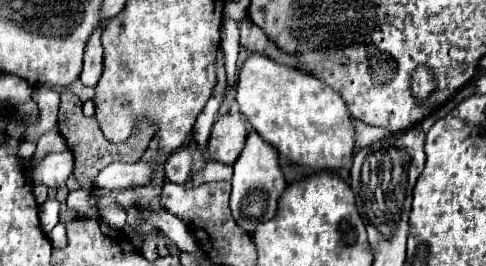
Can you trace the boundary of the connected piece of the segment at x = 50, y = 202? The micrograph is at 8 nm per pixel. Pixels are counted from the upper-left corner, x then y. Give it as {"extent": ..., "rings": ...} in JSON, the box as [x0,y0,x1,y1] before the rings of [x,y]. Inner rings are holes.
{"extent":[41,199,61,233],"rings":[[[47,199],[41,207],[41,229],[49,233],[59,223],[59,207],[61,203],[57,199]]]}

